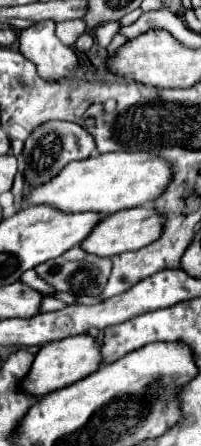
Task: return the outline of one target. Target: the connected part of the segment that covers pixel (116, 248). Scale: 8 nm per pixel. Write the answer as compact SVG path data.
M151 206L121 210L121 212L103 216L103 220L99 220L99 224L91 230L91 236L87 236L87 240L83 240L81 248L85 252L91 252L93 256L115 256L115 254L139 250L139 248L151 244L153 240L157 240L161 236L161 230L163 230L163 218Z

